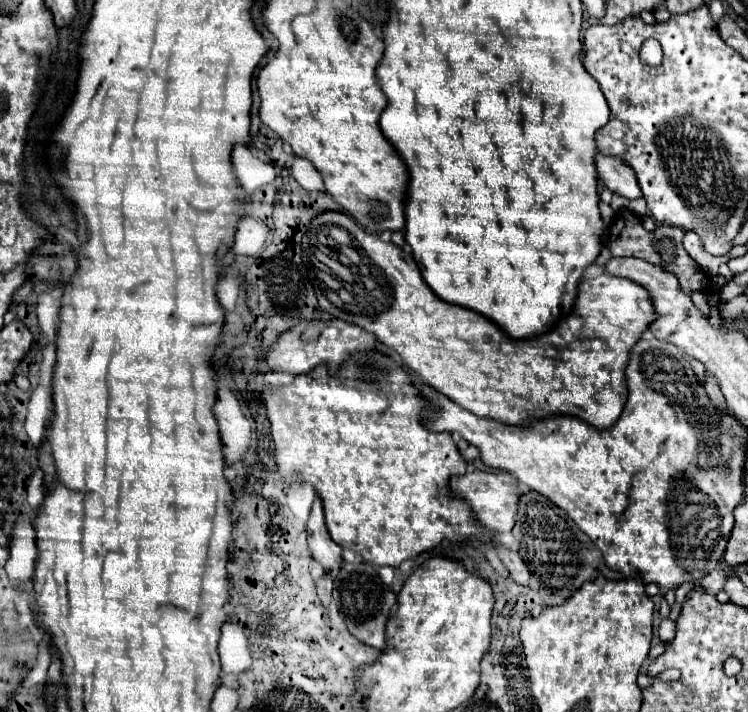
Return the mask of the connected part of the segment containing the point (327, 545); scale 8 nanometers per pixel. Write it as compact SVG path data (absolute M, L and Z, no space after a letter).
M316 495L312 503L312 511L308 517L308 545L312 549L312 555L316 561L324 565L324 569L334 569L342 565L342 547L336 545L326 529L324 521L324 509L322 509L322 499Z

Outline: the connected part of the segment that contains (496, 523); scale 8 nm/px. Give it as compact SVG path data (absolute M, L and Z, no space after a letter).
M470 471L466 475L460 477L452 477L450 479L450 489L464 497L476 511L478 521L482 521L482 525L488 531L500 531L500 533L508 533L512 531L514 523L516 523L516 507L518 507L518 499L522 495L522 489L518 487L518 481L508 475L508 473L488 473L488 471Z

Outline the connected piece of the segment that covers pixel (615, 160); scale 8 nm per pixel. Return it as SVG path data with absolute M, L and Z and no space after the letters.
M596 155L596 169L598 177L606 183L606 187L626 199L640 199L642 191L636 183L636 175L632 173L632 167L626 165L620 157L610 155Z

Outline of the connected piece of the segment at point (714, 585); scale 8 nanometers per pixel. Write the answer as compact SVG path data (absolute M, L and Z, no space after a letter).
M722 561L722 563L720 563L720 569L714 569L714 571L712 571L708 577L704 577L704 579L700 581L702 589L704 589L706 593L717 595L718 591L722 591L722 587L724 587L724 583L726 583L728 571L730 571L730 567L728 567L728 565Z

